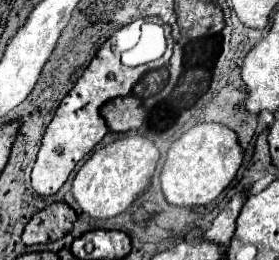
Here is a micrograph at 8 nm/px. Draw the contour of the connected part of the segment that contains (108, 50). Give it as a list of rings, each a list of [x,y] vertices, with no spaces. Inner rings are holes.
[[[151,17],[151,19],[137,19],[125,27],[121,27],[113,37],[109,37],[103,47],[97,51],[95,59],[89,63],[89,67],[83,71],[81,79],[73,85],[73,89],[67,93],[67,97],[59,103],[55,117],[51,119],[51,123],[47,125],[47,131],[43,135],[43,143],[41,149],[37,153],[37,161],[31,173],[33,179],[33,189],[39,195],[53,195],[61,189],[61,185],[65,183],[65,179],[69,177],[69,173],[73,171],[73,167],[87,155],[93,151],[93,147],[103,139],[103,135],[109,131],[99,109],[103,103],[107,103],[113,97],[123,97],[129,93],[115,93],[115,91],[131,91],[133,85],[141,79],[141,75],[145,75],[151,69],[159,69],[165,65],[165,61],[155,61],[155,63],[147,63],[147,65],[139,65],[139,67],[125,67],[119,61],[119,55],[129,49],[131,43],[131,33],[137,31],[137,27],[143,21],[153,21],[165,27],[167,39],[169,39],[169,47],[167,47],[167,55],[171,55],[171,27],[167,23],[163,23],[159,17]]]

